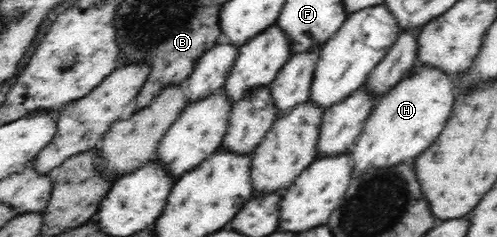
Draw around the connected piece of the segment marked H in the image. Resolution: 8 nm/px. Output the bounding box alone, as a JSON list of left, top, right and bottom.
[348,62,455,177]

